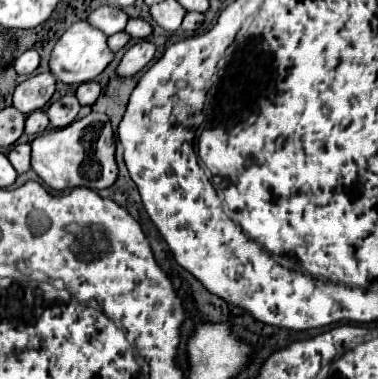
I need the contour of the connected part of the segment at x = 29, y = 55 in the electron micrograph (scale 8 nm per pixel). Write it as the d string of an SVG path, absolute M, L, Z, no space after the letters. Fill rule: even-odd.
M27 50L25 54L21 54L17 60L15 60L15 70L17 74L33 74L39 66L39 54L35 50Z

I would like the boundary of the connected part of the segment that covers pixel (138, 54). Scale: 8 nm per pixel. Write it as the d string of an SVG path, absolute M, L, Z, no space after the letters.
M139 40L135 42L123 56L117 74L119 76L133 76L139 70L143 70L155 56L155 44L149 40Z

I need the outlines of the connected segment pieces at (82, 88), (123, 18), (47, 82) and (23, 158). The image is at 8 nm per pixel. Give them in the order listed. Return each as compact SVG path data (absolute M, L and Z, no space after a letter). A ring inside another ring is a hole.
M85 82L85 84L79 84L75 96L77 96L81 106L87 106L87 104L93 104L97 100L99 92L101 92L101 88L97 82Z
M101 6L89 16L89 22L95 28L99 28L101 32L105 32L107 36L111 36L111 34L117 34L125 28L125 24L129 22L129 16L127 16L127 12L123 12L119 8Z
M51 72L35 74L23 80L13 92L13 106L23 112L31 114L33 110L41 110L55 92L55 76Z
M15 144L9 152L9 160L17 174L23 174L31 168L31 146L29 144Z

